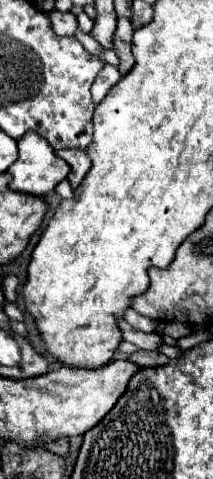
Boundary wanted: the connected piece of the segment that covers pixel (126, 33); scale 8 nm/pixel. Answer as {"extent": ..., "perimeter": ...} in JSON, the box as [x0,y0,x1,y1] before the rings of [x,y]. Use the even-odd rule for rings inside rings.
{"extent":[114,19,134,75],"perimeter":[[[118,19],[118,27],[116,27],[116,33],[114,33],[114,51],[120,59],[120,65],[118,65],[118,71],[122,75],[128,73],[128,69],[134,65],[134,57],[132,57],[132,25],[128,19]]]}

